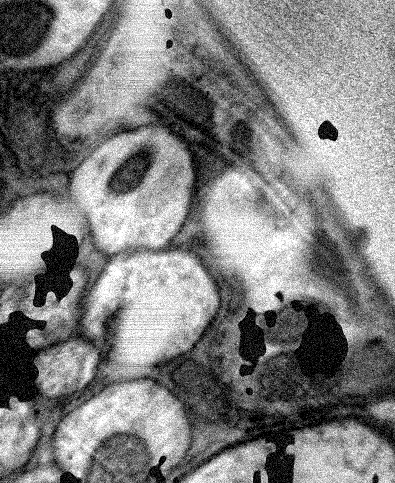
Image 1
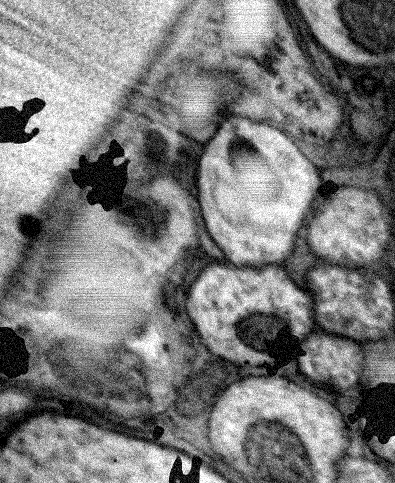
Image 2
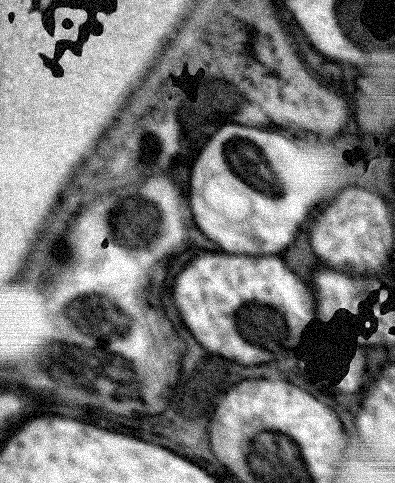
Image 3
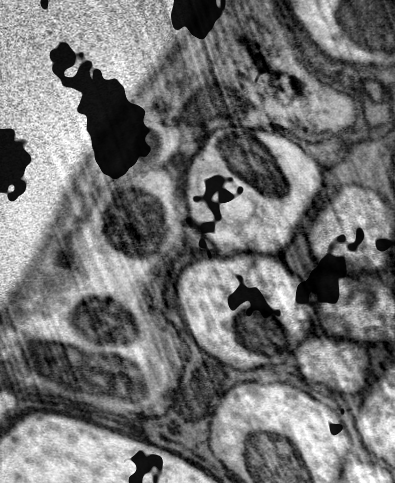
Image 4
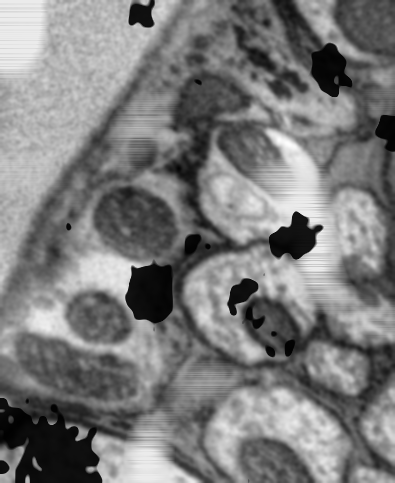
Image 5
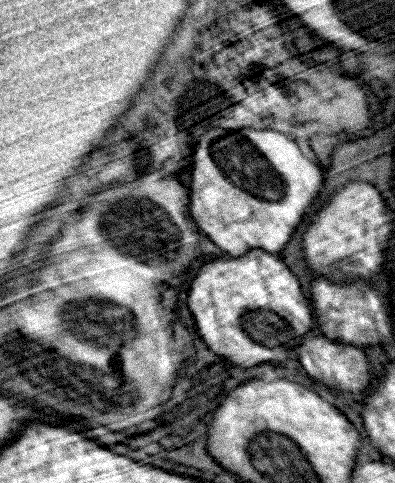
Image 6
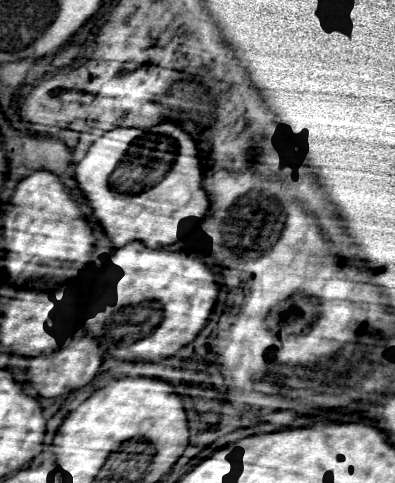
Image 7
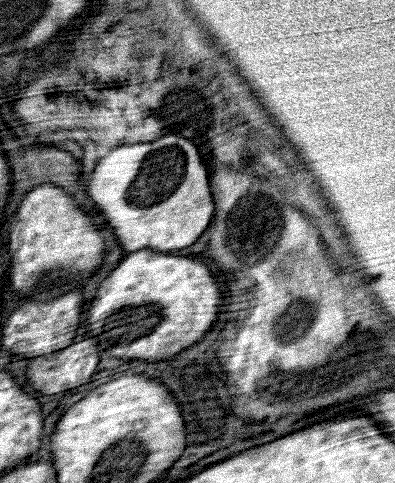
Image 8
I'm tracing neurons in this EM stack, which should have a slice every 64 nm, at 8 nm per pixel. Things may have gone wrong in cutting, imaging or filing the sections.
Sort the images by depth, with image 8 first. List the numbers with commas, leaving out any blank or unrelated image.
8, 7, 6, 5, 4, 3, 2, 1

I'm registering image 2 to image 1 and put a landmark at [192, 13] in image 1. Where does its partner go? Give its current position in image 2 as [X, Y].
[201, 6]

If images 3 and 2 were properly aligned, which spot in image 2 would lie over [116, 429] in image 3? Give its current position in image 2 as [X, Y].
[118, 431]

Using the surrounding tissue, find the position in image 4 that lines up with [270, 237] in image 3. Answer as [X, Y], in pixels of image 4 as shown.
[269, 238]

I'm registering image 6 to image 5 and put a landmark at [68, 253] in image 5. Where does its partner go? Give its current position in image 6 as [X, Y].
[61, 256]

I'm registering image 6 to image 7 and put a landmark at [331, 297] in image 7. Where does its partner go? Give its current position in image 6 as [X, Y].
[47, 303]

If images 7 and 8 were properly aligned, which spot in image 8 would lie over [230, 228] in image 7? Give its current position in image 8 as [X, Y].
[233, 232]

